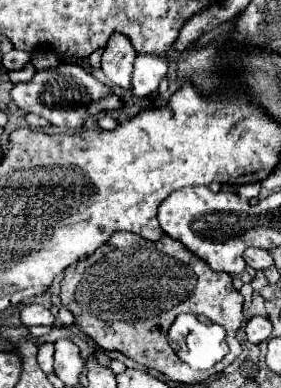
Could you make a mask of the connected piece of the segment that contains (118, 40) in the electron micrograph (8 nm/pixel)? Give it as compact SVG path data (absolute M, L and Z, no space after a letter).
M115 33L111 35L105 51L103 51L103 59L101 59L101 71L105 73L105 77L129 91L131 89L131 73L133 73L133 61L135 61L135 49L131 47L131 43L125 39L125 35Z

